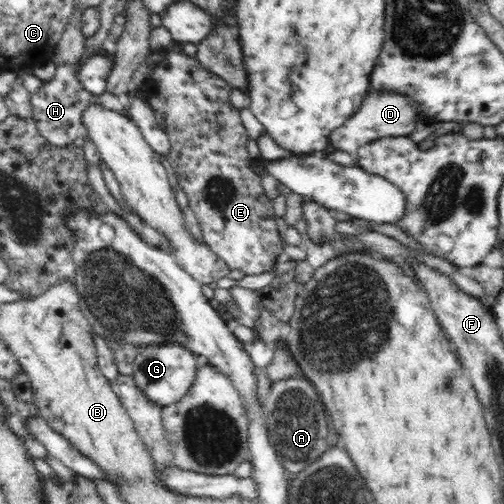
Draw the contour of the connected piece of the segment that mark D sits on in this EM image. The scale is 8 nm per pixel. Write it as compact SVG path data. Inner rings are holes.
M397 92L370 93L363 100L358 112L355 112L354 116L350 116L340 128L336 128L330 133L328 136L330 149L356 154L361 146L373 140L384 137L408 136L414 132L417 121L417 104L407 96L402 96Z

